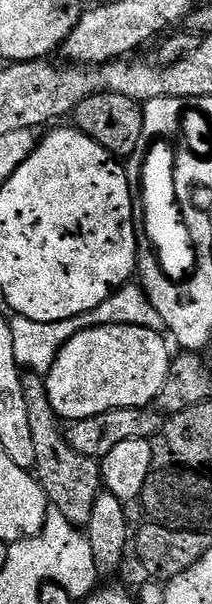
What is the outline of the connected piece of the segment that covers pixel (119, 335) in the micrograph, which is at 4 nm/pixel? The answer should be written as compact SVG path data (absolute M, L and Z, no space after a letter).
M89 326L87 330L82 330L76 336L72 336L72 340L68 340L60 348L60 352L56 356L56 360L52 364L50 373L45 375L46 395L50 401L50 406L58 414L59 419L69 420L70 422L79 422L88 416L100 416L100 412L108 412L116 408L136 408L137 406L146 408L155 401L158 393L164 388L165 382L168 380L170 365L172 361L172 353L166 347L167 339L156 330L149 330L143 326Z

